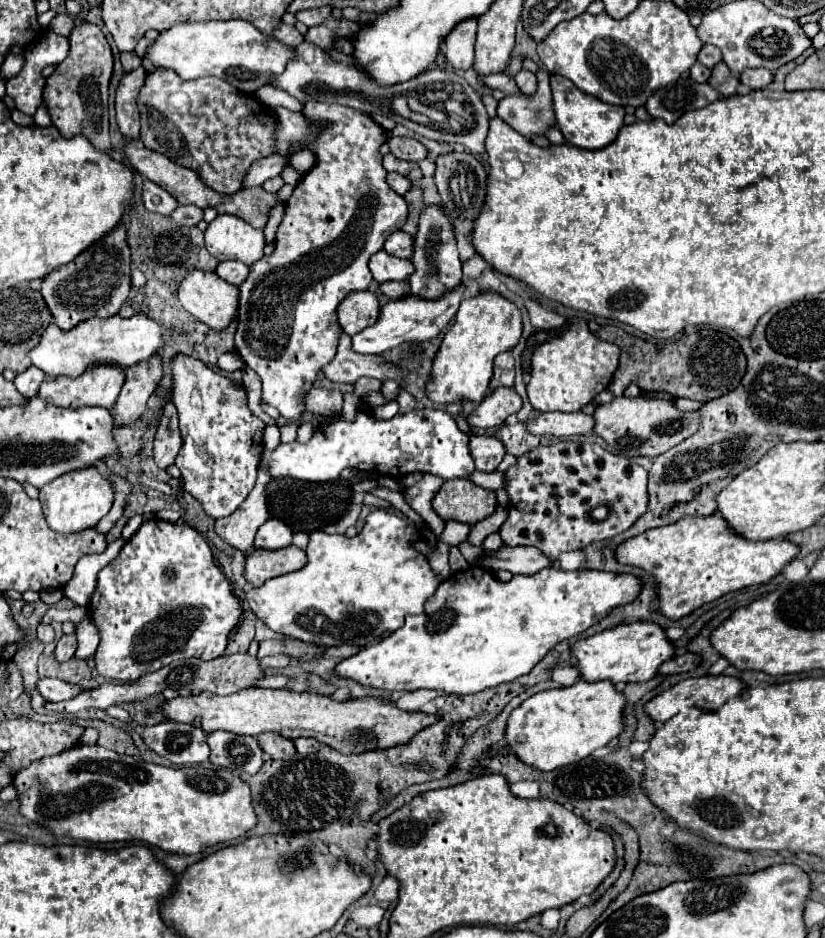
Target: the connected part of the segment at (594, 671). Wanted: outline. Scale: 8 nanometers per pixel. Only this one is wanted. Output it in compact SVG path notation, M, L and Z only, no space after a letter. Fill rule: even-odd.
M631 622L619 624L609 630L597 632L589 638L579 638L571 644L569 652L575 658L575 668L583 680L611 680L617 682L647 682L657 674L657 668L673 658L673 646L665 632L653 622Z

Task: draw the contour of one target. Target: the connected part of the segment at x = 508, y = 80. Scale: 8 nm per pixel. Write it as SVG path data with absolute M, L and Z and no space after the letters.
M509 74L485 76L481 82L483 82L485 86L489 86L489 88L493 88L493 90L501 90L501 92L505 92L505 94L523 94L523 92L519 90L519 86L515 86L515 82L513 82L513 78L511 78Z

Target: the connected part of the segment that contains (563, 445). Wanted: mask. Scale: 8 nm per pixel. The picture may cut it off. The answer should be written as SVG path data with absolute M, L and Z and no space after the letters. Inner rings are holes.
M561 440L547 446L537 446L531 452L517 458L517 464L505 470L505 490L511 498L507 508L507 520L499 528L503 544L509 546L533 546L539 548L547 558L555 560L561 552L581 550L597 540L613 538L625 532L639 516L647 510L647 470L637 462L617 456L599 444L581 440ZM599 504L609 506L609 516L601 522L591 518L591 510Z

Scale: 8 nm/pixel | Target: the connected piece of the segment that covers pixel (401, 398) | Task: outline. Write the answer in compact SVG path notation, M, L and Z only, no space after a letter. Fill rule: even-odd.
M401 388L401 390L399 390L399 396L397 396L397 404L399 404L399 412L403 414L403 412L413 410L415 404L417 404L417 400L415 400L409 392L405 392L405 390Z

